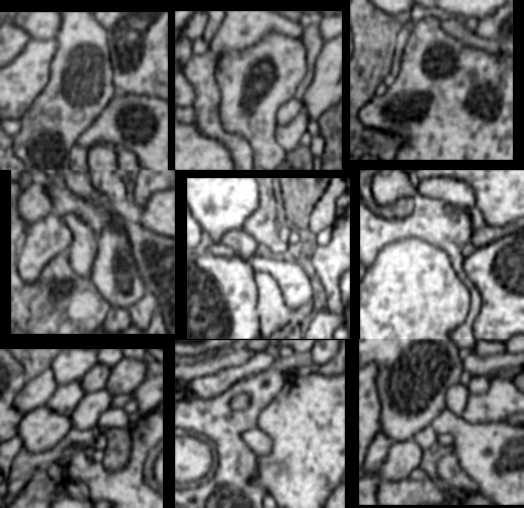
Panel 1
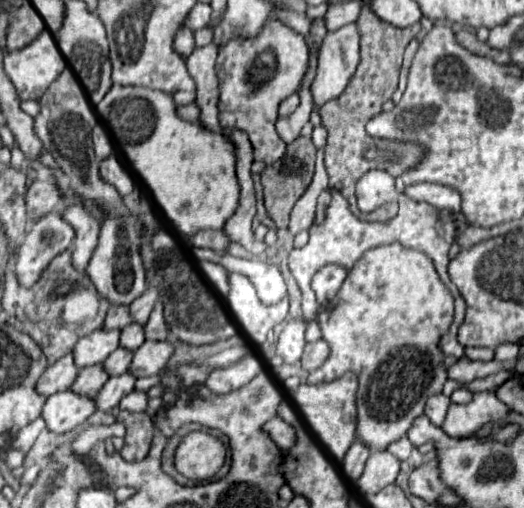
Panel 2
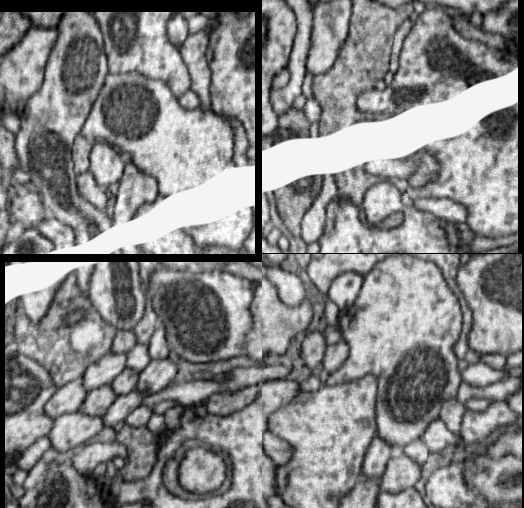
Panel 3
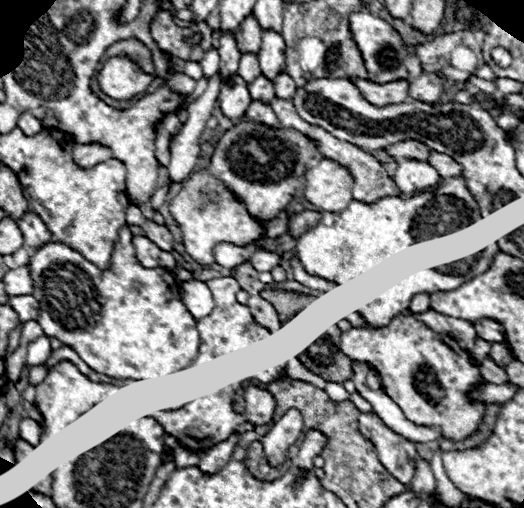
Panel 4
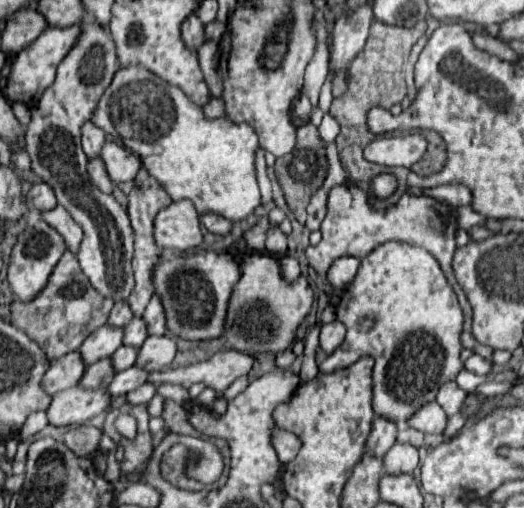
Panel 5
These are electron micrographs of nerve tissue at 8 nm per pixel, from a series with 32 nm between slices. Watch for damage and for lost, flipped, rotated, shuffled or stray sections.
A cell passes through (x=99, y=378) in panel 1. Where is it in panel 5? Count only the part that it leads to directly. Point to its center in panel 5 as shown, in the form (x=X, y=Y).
(x=124, y=358)

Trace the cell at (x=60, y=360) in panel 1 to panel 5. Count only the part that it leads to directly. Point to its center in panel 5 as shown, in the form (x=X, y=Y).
(x=104, y=342)

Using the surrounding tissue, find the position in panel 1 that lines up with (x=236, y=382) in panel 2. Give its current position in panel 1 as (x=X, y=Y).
(x=219, y=391)

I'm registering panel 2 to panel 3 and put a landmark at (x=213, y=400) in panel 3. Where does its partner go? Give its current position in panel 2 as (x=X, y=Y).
(x=216, y=380)

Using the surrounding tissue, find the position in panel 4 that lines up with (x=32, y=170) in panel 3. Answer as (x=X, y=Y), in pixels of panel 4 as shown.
(x=456, y=111)

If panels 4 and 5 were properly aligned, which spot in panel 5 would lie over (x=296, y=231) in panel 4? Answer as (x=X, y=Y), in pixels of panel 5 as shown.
(x=229, y=227)

